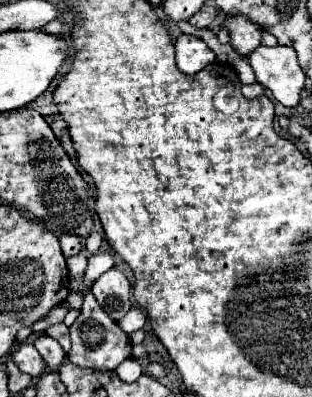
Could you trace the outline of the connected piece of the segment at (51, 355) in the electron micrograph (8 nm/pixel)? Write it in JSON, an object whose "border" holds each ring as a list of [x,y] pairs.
{"border":[[[39,335],[33,345],[41,353],[41,357],[45,359],[49,369],[59,369],[61,363],[65,361],[65,351],[63,351],[63,347],[55,339],[51,339],[47,335]]]}

